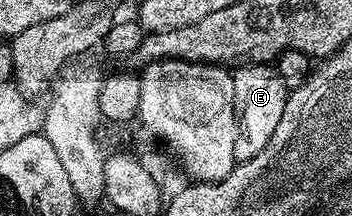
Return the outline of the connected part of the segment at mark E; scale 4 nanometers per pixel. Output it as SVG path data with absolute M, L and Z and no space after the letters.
M270 64L240 65L233 73L233 99L235 100L235 134L233 155L236 162L248 161L269 143L281 114L285 111L287 85L279 78L279 72Z

